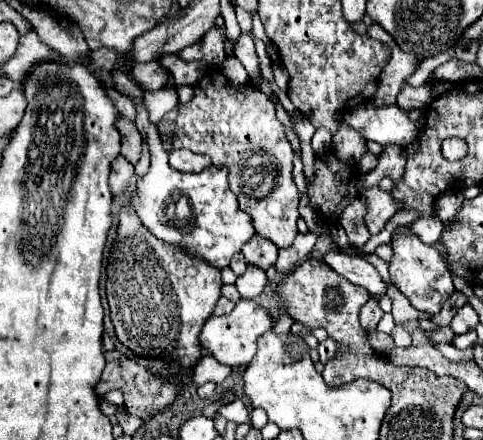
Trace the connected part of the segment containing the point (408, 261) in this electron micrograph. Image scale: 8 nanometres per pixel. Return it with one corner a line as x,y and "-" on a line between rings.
397,228
393,238
393,258
389,262
389,274
399,292
411,302
413,308
429,314
437,314
441,304
455,292
447,264
441,260
435,246
423,244
419,238
407,234
407,228

